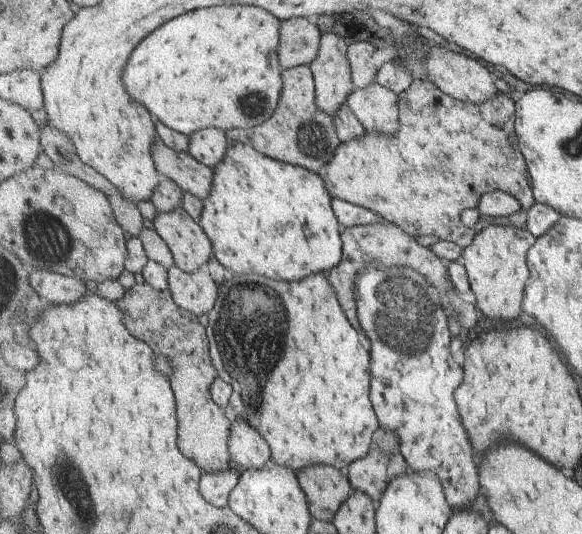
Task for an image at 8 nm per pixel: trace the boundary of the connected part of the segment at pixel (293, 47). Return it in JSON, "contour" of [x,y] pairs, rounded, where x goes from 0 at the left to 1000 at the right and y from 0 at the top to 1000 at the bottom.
{"contour":[[[527,32],[486,37],[478,90],[485,129],[490,133],[522,120],[534,122],[546,103],[553,67],[546,49]]]}

